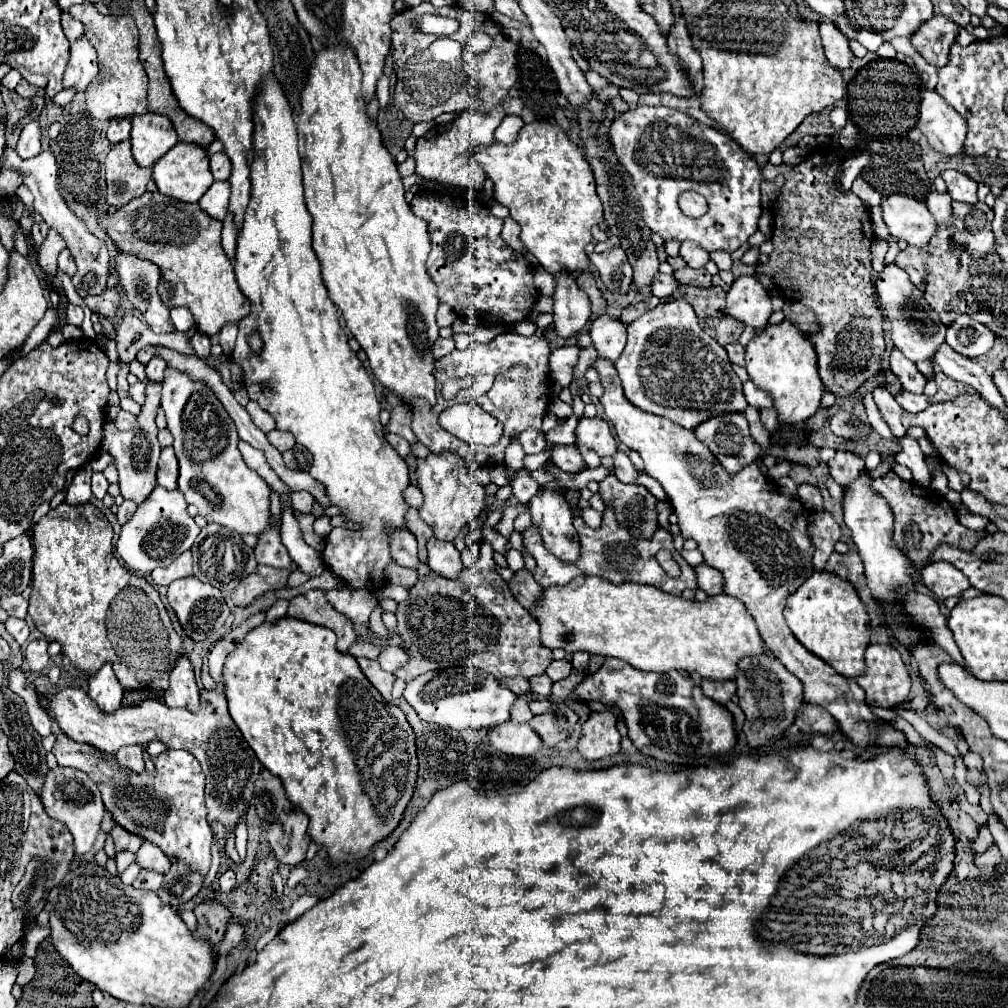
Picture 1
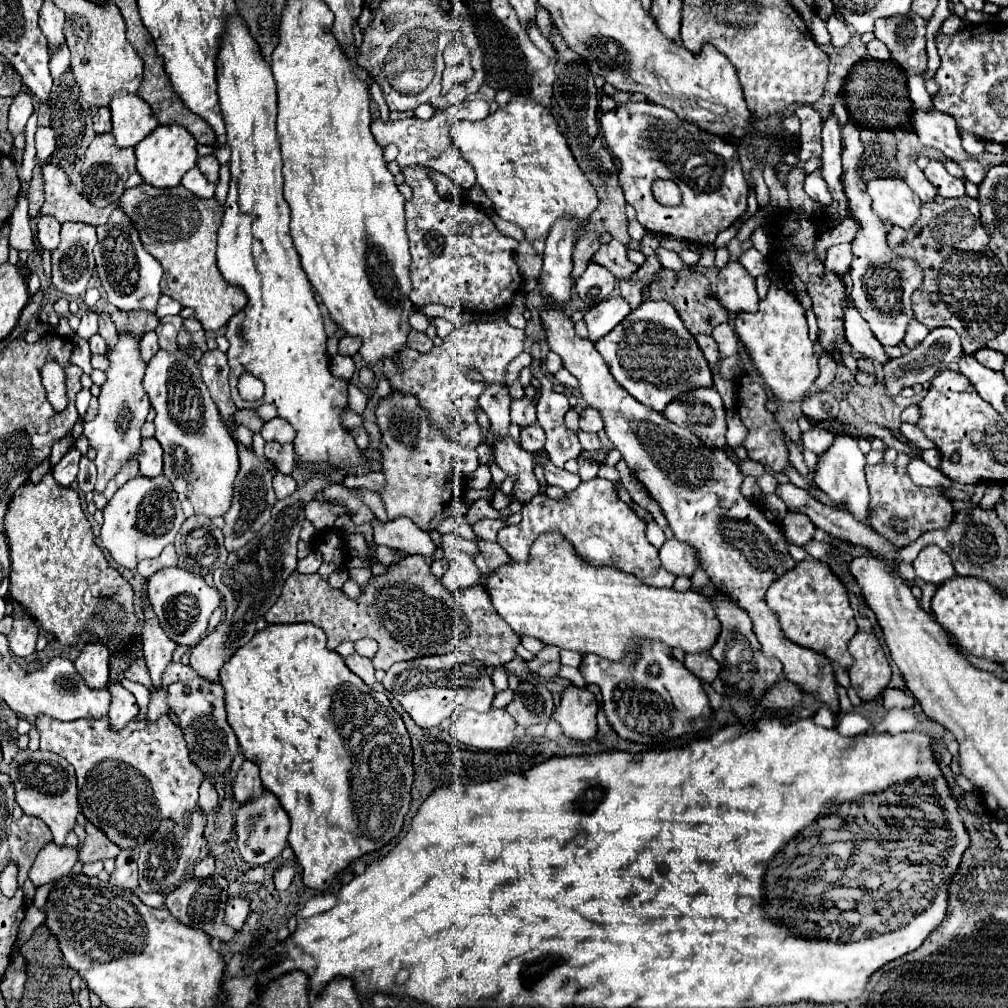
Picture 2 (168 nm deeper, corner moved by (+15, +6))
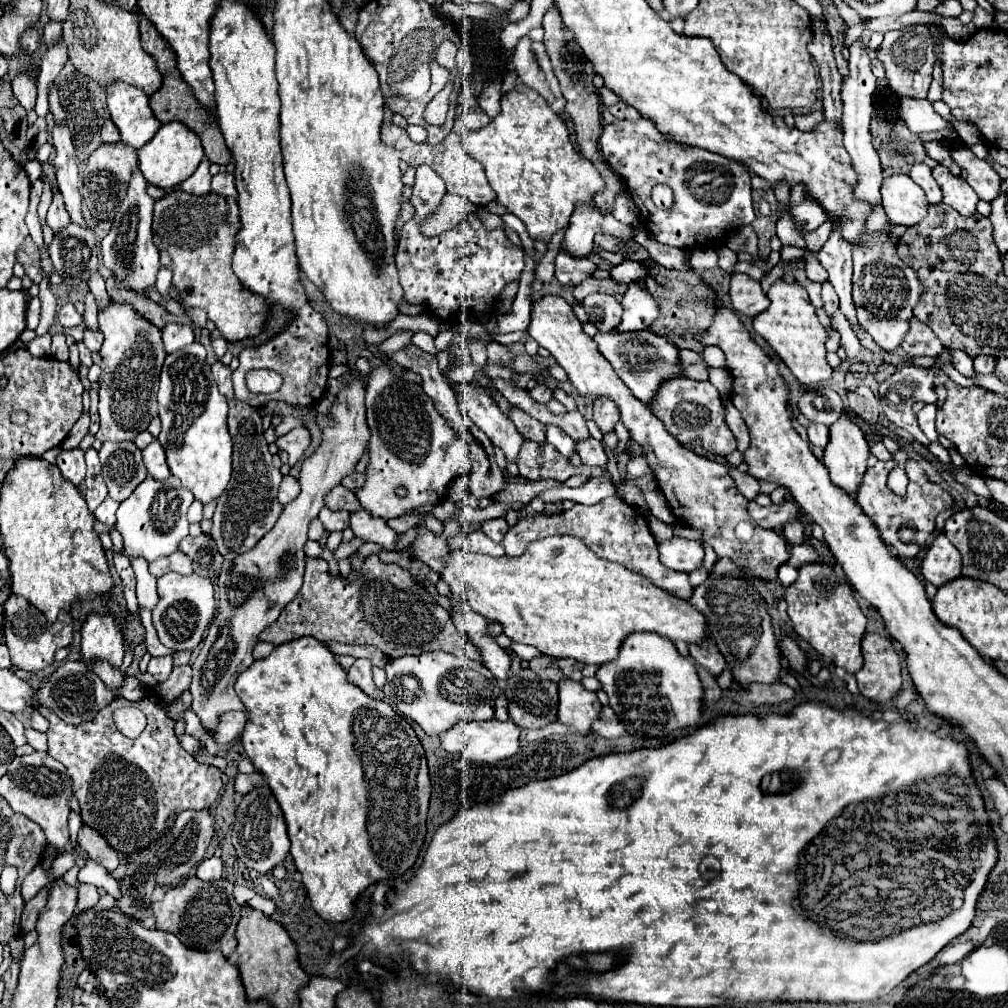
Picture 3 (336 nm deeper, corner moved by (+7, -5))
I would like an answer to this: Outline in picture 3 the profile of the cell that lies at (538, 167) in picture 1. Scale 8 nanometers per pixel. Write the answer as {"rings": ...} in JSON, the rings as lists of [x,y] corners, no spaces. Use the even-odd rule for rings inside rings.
{"rings":[[[525,87],[521,91],[513,89],[509,91],[503,99],[501,99],[501,113],[491,119],[491,123],[475,133],[469,133],[465,137],[465,149],[469,151],[469,155],[483,163],[485,175],[489,179],[489,185],[495,191],[495,201],[501,203],[509,213],[517,215],[527,231],[529,237],[533,241],[543,241],[549,243],[551,237],[557,231],[563,231],[567,227],[567,221],[571,217],[571,213],[575,211],[575,207],[579,203],[591,203],[595,199],[597,193],[603,191],[605,183],[599,175],[599,171],[593,167],[593,163],[589,163],[589,159],[585,159],[579,151],[575,151],[575,147],[569,141],[569,131],[563,123],[563,119],[551,111],[551,107],[547,105],[547,101],[537,95],[537,91]]]}

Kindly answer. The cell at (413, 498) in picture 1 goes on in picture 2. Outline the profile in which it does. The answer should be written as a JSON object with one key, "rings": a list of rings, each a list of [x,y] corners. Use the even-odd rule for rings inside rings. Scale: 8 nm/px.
{"rings":[[[371,472],[371,474],[365,474],[365,476],[353,476],[353,474],[347,474],[341,484],[345,488],[369,488],[369,490],[381,490],[385,482],[385,476],[383,472]]]}

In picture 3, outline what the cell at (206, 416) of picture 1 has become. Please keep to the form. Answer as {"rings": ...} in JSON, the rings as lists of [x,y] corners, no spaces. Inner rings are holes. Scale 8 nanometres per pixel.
{"rings":[[[197,341],[167,355],[157,391],[159,419],[163,423],[159,443],[167,453],[169,469],[203,505],[217,501],[225,493],[233,473],[233,443],[227,433],[227,403],[217,389],[211,365],[205,357],[207,351]]]}

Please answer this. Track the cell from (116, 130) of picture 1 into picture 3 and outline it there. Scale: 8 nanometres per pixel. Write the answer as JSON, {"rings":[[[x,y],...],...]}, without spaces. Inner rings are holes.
{"rings":[[[107,119],[101,127],[101,141],[103,143],[117,143],[119,141],[119,131],[111,119]]]}

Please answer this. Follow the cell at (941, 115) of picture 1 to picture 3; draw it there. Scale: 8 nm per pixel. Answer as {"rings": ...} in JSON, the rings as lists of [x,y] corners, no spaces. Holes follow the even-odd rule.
{"rings":[[[965,145],[957,147],[957,149],[951,147],[949,153],[951,153],[953,161],[961,167],[961,177],[975,189],[979,199],[993,201],[999,195],[1001,179],[987,161],[977,159],[973,155],[973,151],[969,147],[965,147]]]}

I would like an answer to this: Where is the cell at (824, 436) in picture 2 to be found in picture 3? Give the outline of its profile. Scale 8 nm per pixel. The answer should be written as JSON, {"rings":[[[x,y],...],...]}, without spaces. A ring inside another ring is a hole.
{"rings":[[[811,423],[809,429],[807,429],[807,435],[809,435],[809,443],[811,445],[817,445],[817,447],[825,447],[829,443],[829,429],[825,425],[819,425],[819,423]]]}

